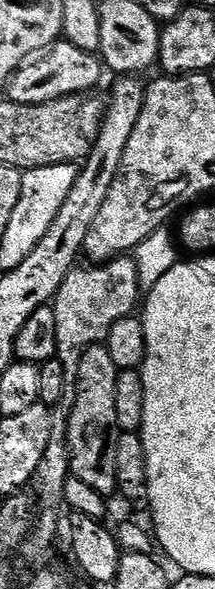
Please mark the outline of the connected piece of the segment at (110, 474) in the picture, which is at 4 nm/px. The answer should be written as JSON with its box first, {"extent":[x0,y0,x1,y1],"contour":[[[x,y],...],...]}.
{"extent":[66,346,120,497],"contour":[[[107,346],[86,349],[78,365],[76,400],[68,418],[66,444],[68,443],[68,467],[71,478],[90,485],[94,493],[105,497],[115,496],[116,454],[118,453],[118,428],[120,403],[116,394],[120,391],[120,379]]]}

